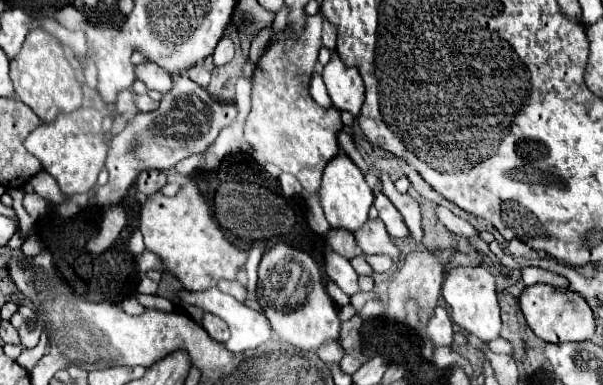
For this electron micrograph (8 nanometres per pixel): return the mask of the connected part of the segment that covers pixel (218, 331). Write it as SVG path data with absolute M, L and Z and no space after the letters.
M205 313L203 315L203 329L209 333L211 339L219 341L219 343L225 343L225 321L221 321L219 317L211 315L211 313Z

